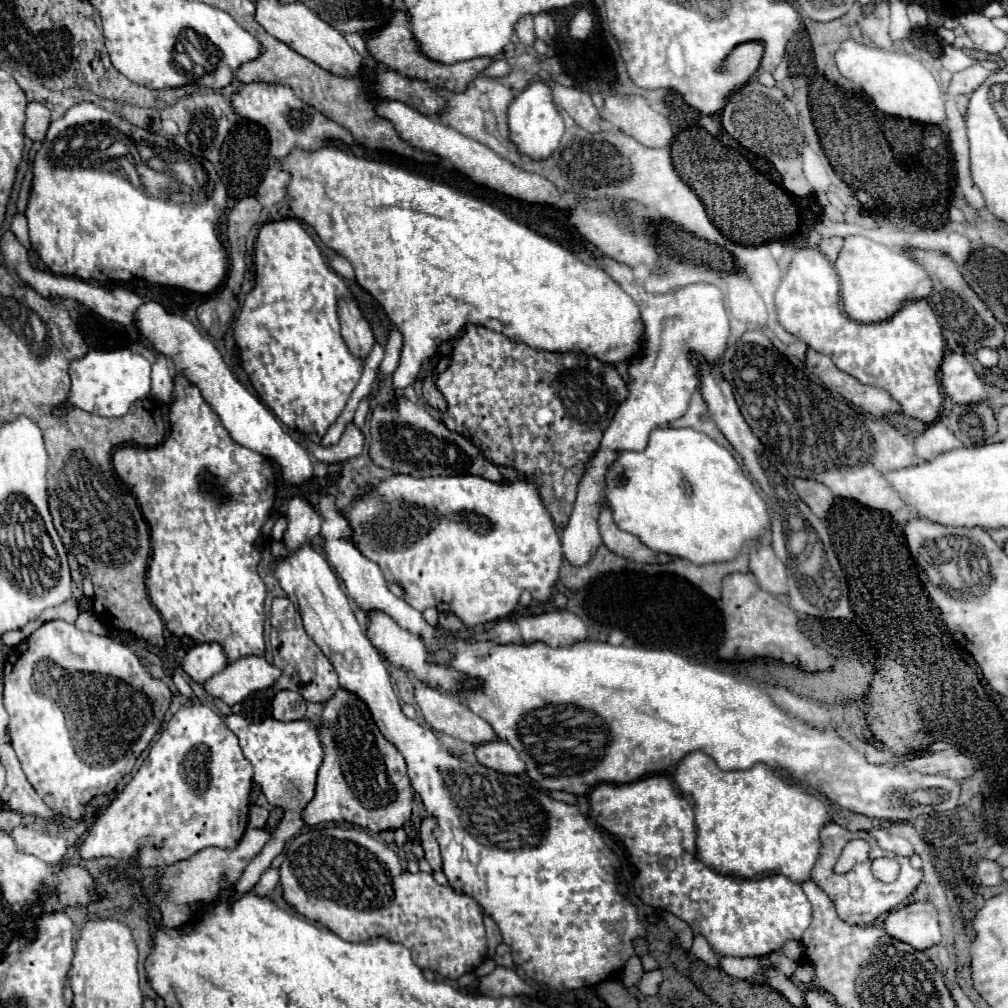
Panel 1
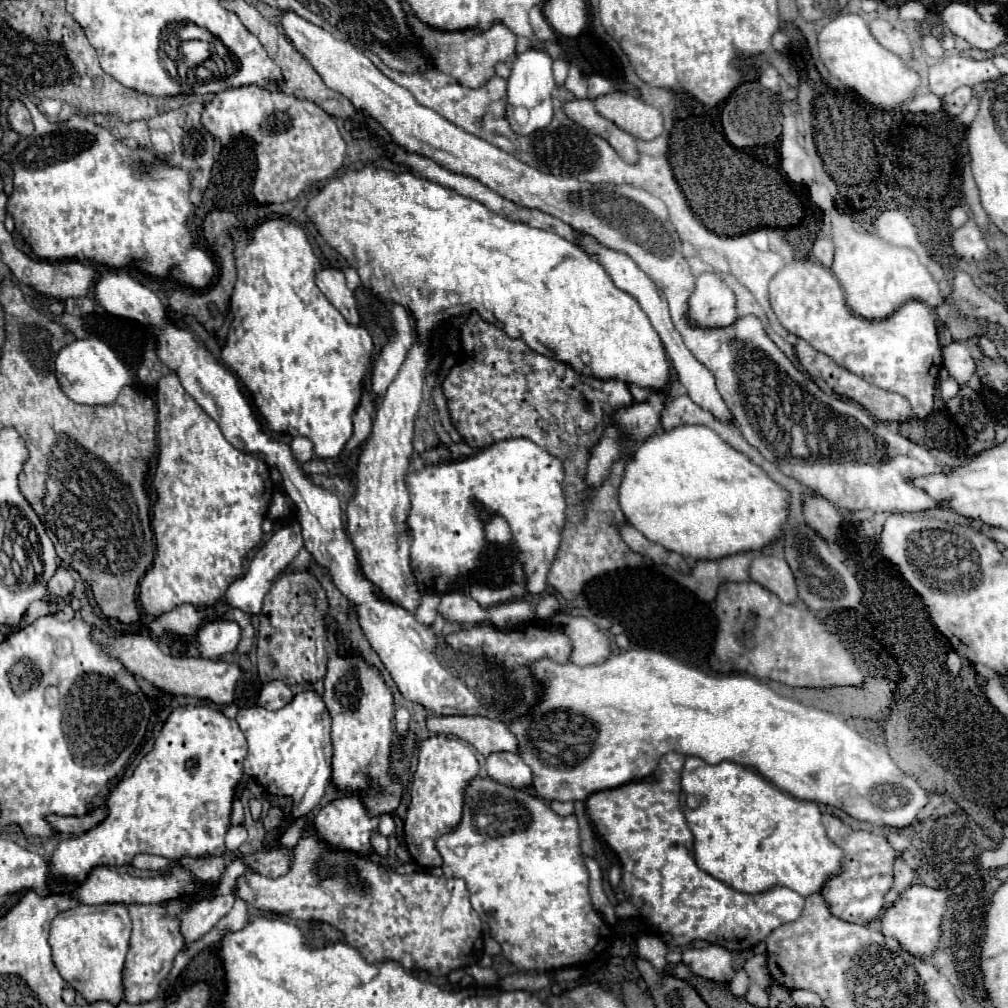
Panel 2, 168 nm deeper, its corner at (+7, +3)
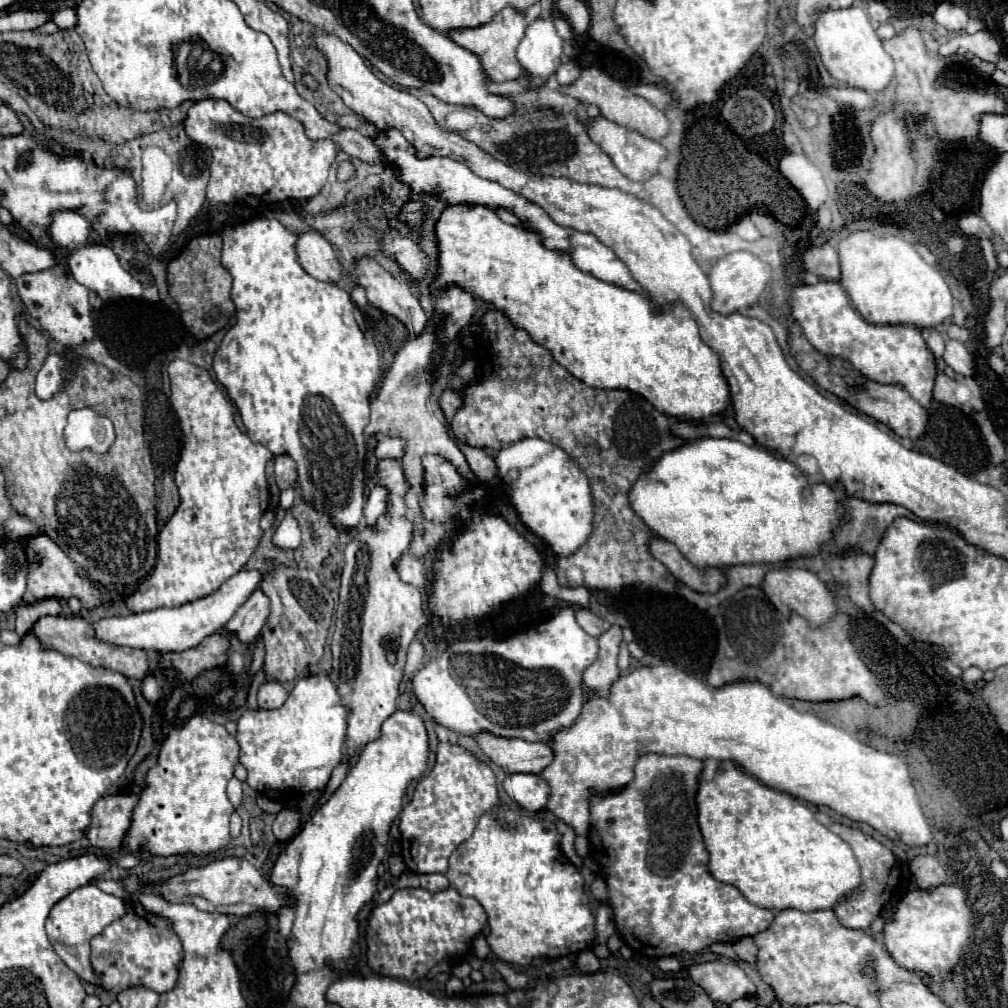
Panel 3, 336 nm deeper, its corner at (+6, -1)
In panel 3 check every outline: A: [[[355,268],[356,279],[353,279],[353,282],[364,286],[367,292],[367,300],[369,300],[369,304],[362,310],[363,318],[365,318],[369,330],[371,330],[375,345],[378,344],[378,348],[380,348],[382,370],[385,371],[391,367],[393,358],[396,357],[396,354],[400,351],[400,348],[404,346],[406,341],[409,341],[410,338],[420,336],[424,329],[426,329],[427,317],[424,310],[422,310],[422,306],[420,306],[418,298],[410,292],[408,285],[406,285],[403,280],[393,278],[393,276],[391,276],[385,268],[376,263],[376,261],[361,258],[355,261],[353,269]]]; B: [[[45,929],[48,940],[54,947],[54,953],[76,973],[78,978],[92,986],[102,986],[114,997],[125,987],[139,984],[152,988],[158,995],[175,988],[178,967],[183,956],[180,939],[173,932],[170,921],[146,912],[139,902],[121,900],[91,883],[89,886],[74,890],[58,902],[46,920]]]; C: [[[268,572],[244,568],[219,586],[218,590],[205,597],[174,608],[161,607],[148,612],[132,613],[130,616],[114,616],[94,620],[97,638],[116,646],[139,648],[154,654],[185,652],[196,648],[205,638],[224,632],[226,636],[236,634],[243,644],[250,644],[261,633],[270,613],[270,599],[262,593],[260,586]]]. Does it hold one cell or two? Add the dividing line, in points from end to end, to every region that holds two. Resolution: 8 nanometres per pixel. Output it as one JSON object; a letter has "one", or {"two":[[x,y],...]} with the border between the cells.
{"A":{"two":[[369,303],[393,315],[405,327],[410,337]]},"B":{"two":[[125,901],[125,913],[112,921],[90,941],[91,965],[99,975],[101,985]]},"C":{"two":[[259,589],[233,614],[223,626],[223,631]]}}

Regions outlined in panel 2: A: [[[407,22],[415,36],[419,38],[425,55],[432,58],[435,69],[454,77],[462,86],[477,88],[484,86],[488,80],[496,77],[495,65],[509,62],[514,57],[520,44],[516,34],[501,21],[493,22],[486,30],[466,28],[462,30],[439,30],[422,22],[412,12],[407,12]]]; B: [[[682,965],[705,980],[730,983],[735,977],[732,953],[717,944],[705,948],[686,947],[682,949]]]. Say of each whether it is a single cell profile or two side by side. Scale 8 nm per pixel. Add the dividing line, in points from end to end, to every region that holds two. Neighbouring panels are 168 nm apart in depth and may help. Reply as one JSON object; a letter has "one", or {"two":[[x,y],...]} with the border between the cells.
{"A":"one","B":"one"}

